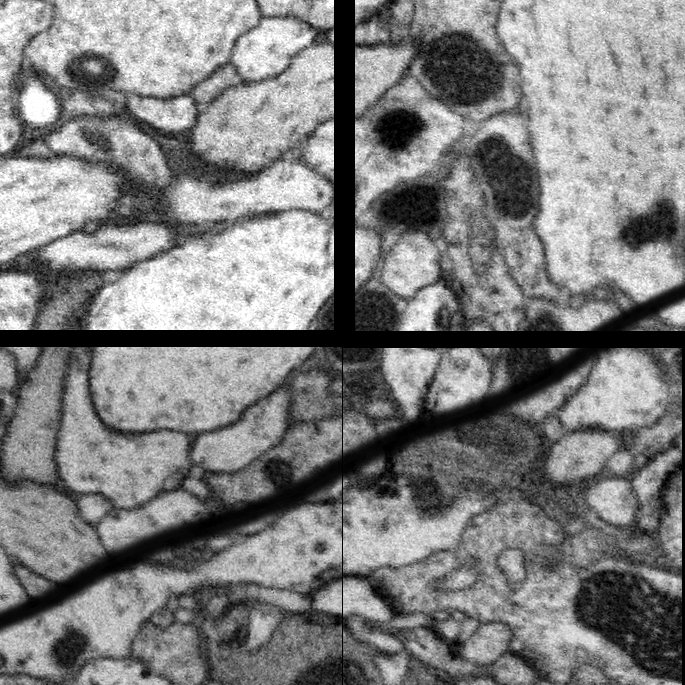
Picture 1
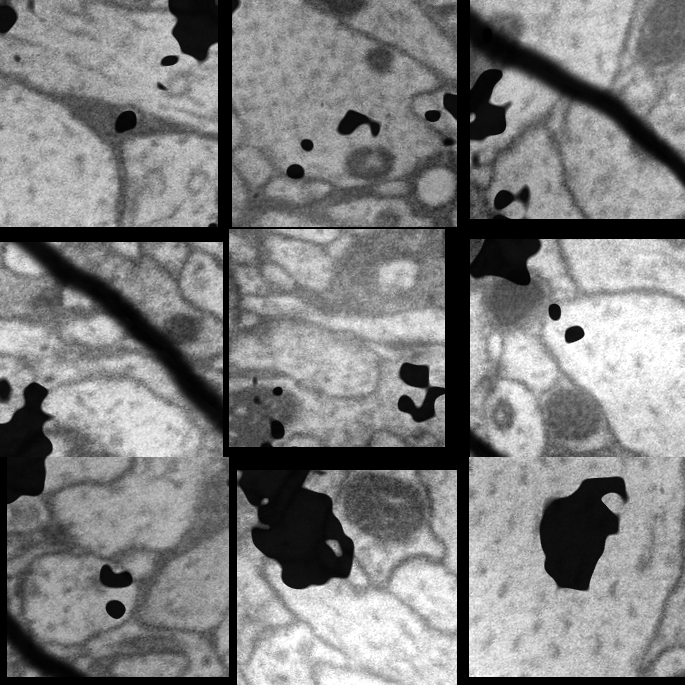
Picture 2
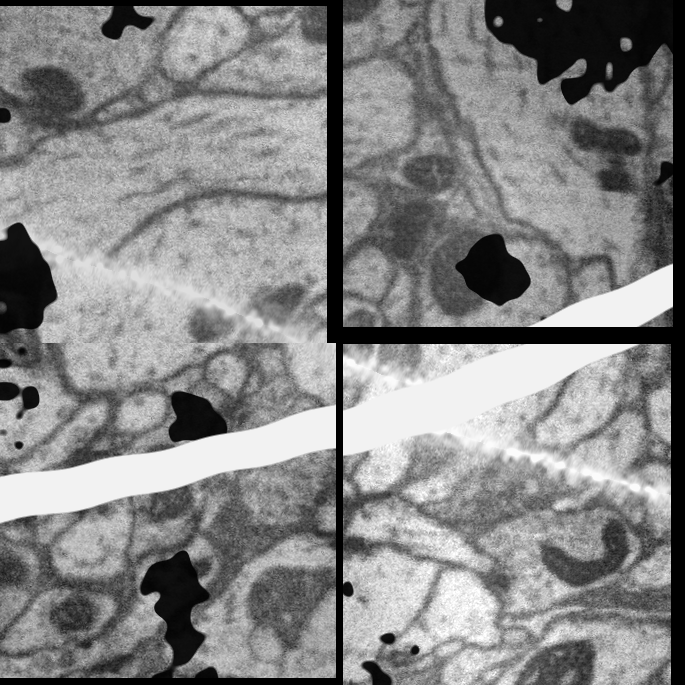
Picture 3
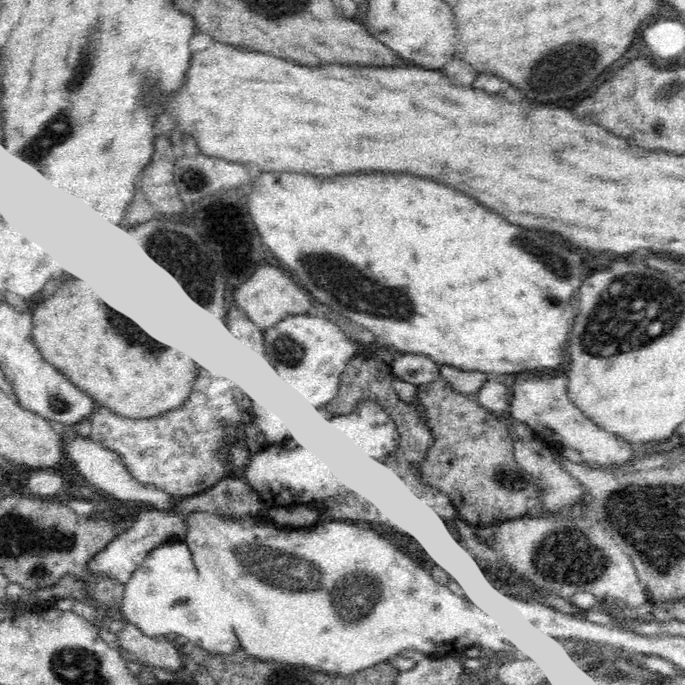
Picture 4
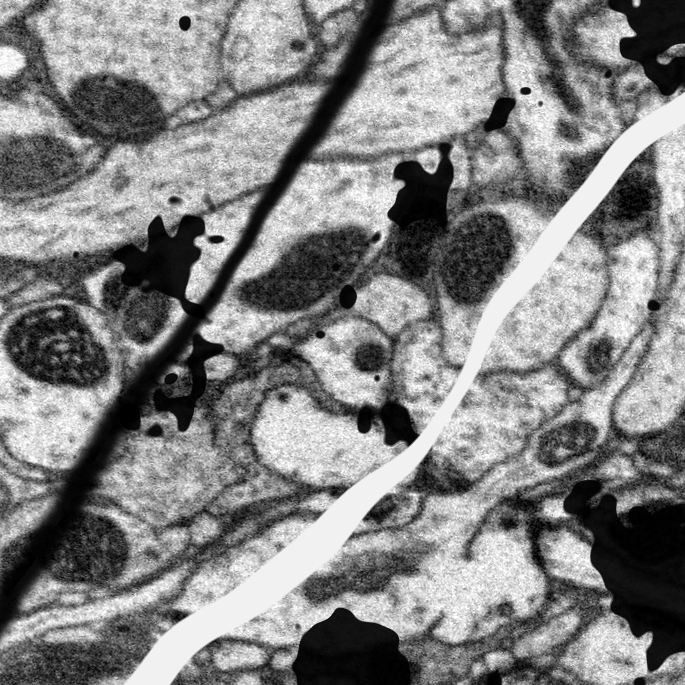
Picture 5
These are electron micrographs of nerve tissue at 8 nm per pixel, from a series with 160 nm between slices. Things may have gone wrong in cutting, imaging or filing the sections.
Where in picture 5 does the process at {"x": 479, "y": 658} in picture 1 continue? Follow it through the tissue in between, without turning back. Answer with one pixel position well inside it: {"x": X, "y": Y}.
{"x": 539, "y": 641}

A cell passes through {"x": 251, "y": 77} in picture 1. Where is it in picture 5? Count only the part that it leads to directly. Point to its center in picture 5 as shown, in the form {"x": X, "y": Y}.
{"x": 269, "y": 41}

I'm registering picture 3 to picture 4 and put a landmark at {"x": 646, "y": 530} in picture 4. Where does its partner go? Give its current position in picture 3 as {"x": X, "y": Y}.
{"x": 8, "y": 588}

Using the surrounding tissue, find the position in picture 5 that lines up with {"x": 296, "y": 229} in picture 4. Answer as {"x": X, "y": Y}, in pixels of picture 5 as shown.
{"x": 349, "y": 223}

